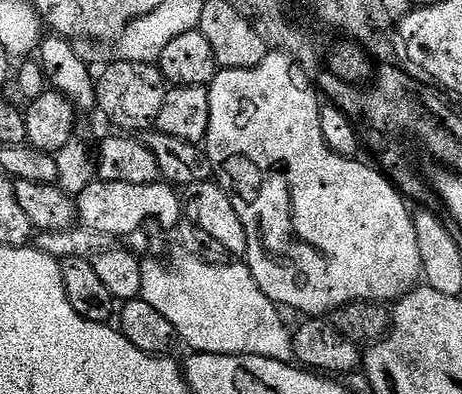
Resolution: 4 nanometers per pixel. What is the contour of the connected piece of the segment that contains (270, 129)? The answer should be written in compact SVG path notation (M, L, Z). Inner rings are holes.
M271 51L261 65L253 69L237 69L236 71L220 70L215 80L209 84L209 133L205 140L205 150L214 182L233 201L233 209L237 209L237 217L241 217L241 225L245 225L247 234L247 254L245 266L253 273L261 293L269 297L271 302L280 308L288 307L291 311L300 311L303 317L327 317L349 303L366 301L382 305L391 305L415 290L420 282L423 266L421 265L421 249L417 249L417 233L412 208L406 199L399 194L394 183L374 166L366 167L358 158L339 156L331 151L321 133L321 99L316 88L303 75L296 60L280 51Z

